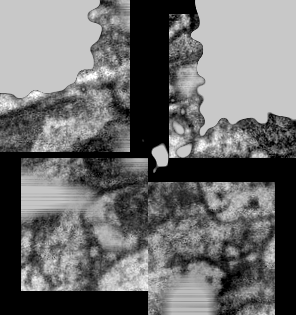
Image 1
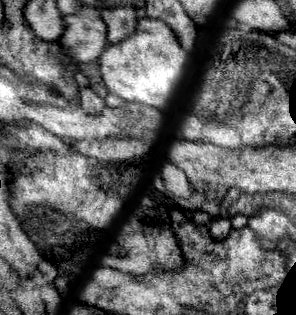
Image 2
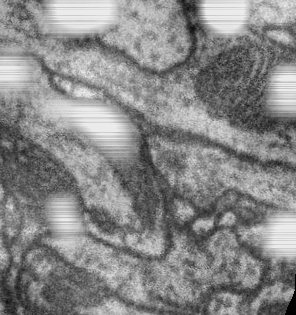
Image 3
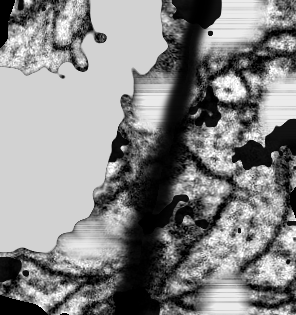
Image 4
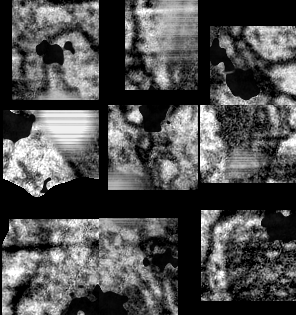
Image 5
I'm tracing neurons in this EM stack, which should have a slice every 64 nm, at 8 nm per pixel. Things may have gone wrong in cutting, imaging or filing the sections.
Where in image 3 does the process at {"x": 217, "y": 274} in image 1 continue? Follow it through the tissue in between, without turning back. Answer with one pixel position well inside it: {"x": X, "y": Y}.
{"x": 204, "y": 225}

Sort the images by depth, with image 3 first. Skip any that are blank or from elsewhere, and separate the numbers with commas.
3, 2, 5, 4, 1

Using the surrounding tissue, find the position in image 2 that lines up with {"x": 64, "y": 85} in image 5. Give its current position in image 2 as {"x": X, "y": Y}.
{"x": 149, "y": 84}

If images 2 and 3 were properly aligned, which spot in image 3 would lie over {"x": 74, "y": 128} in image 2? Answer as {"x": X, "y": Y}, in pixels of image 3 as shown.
{"x": 57, "y": 60}

